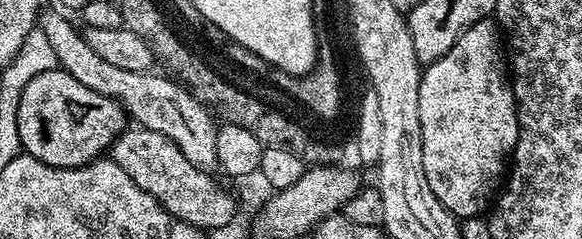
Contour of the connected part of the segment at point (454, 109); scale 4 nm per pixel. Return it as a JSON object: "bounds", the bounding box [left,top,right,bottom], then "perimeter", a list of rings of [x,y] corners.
{"bounds":[420,18,518,221],"perimeter":[[[493,18],[476,21],[472,29],[468,29],[458,38],[456,45],[446,48],[444,57],[440,57],[423,70],[420,81],[420,133],[424,149],[424,177],[428,177],[428,186],[431,187],[432,193],[436,193],[436,201],[440,201],[440,205],[444,205],[444,209],[448,209],[459,221],[482,215],[495,202],[503,186],[504,176],[508,171],[508,160],[513,156],[514,146],[518,140],[518,104],[514,102],[512,79],[508,74],[508,59],[504,54],[504,35]]]}

